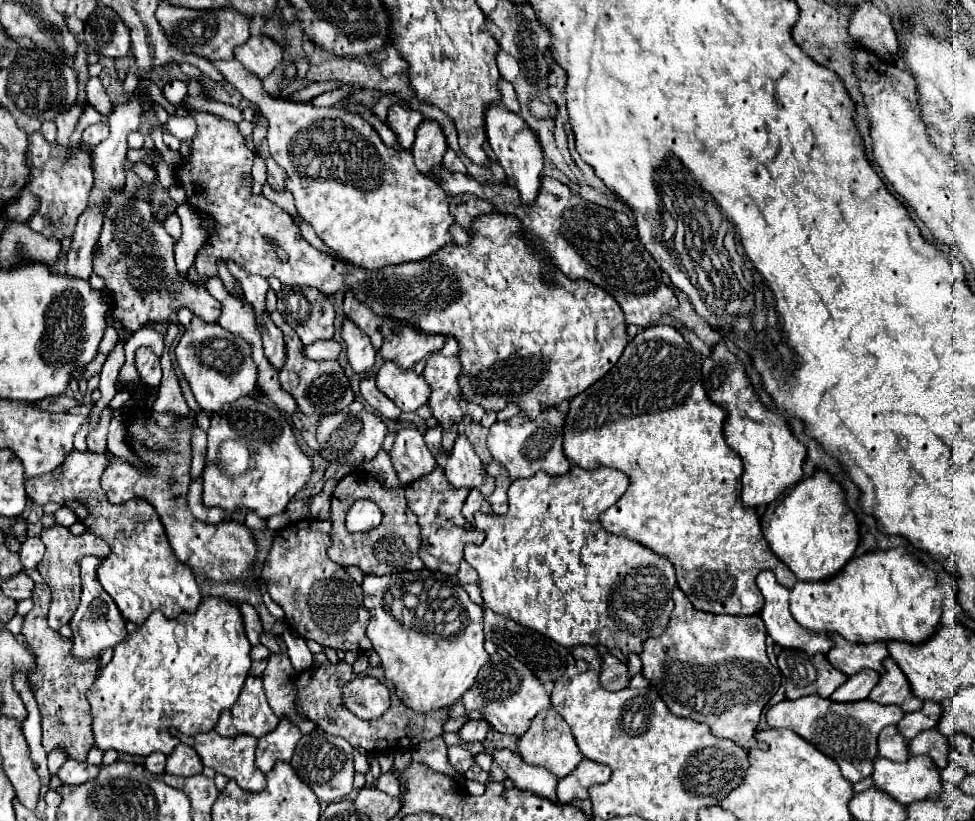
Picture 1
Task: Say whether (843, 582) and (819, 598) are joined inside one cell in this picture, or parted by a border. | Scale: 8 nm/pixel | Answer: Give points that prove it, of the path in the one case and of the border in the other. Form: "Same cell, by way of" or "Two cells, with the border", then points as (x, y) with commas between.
Same cell, by way of (834, 582)

